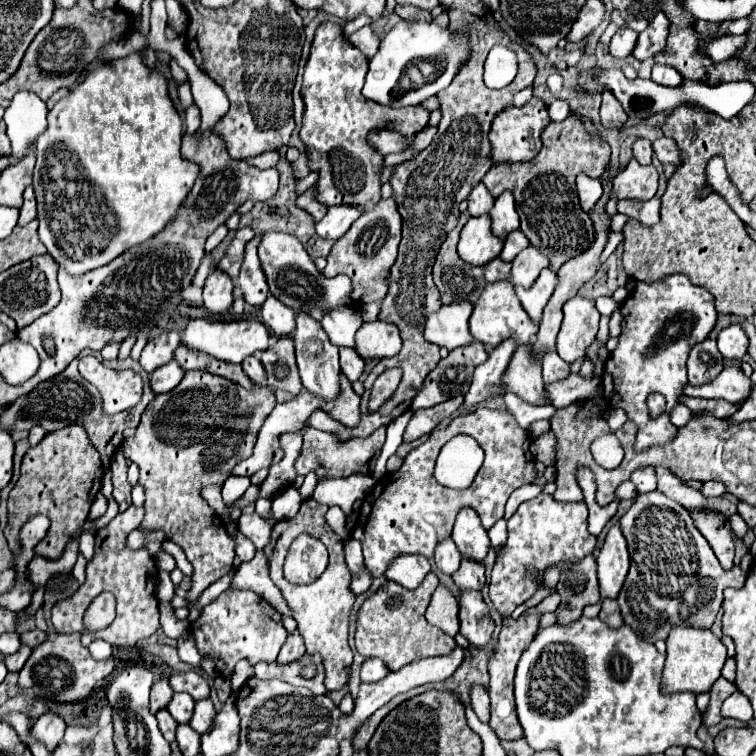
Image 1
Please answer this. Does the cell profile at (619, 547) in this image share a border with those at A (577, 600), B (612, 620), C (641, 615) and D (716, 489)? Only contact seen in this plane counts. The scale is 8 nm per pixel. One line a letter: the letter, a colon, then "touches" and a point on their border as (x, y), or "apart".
A: touches (597, 579)
B: touches (609, 597)
C: touches (629, 557)
D: apart

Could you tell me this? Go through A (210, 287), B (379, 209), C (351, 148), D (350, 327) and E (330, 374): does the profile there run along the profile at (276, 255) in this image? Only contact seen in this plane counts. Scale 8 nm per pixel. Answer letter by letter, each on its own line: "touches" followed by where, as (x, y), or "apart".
A: apart
B: touches (351, 283)
C: apart
D: touches (334, 309)
E: touches (309, 315)

